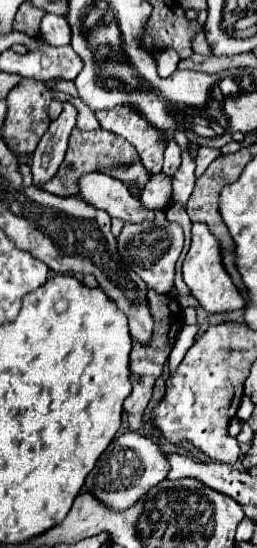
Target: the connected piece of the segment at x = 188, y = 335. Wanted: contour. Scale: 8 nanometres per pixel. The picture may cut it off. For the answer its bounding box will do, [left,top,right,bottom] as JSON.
[168,324,199,376]

